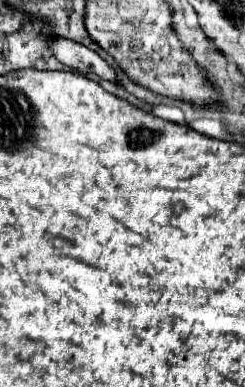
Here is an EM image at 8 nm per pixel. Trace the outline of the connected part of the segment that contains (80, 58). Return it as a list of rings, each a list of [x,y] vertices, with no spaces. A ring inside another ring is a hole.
[[[58,38],[54,44],[54,52],[56,52],[56,58],[70,68],[76,68],[84,74],[94,72],[96,76],[100,76],[104,80],[118,82],[116,70],[102,56],[98,56],[92,48],[80,44],[80,42],[74,42],[68,38]]]

